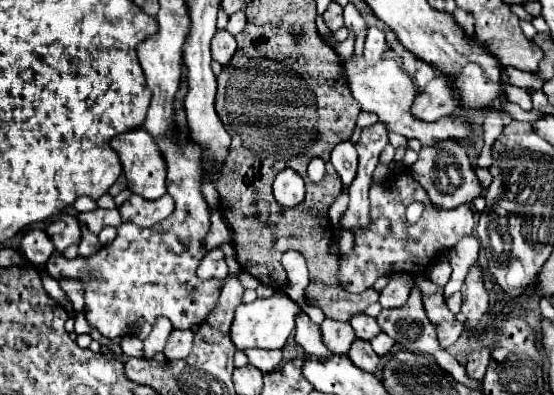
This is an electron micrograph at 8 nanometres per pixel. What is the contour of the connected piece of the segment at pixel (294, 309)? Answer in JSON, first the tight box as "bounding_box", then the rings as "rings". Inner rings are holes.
{"bounding_box":[232,292,304,350],"rings":[[[274,292],[270,298],[256,298],[250,304],[240,304],[236,308],[234,324],[232,324],[232,342],[238,350],[248,348],[282,348],[290,332],[294,330],[294,320],[304,308],[294,302],[286,292]]]}

